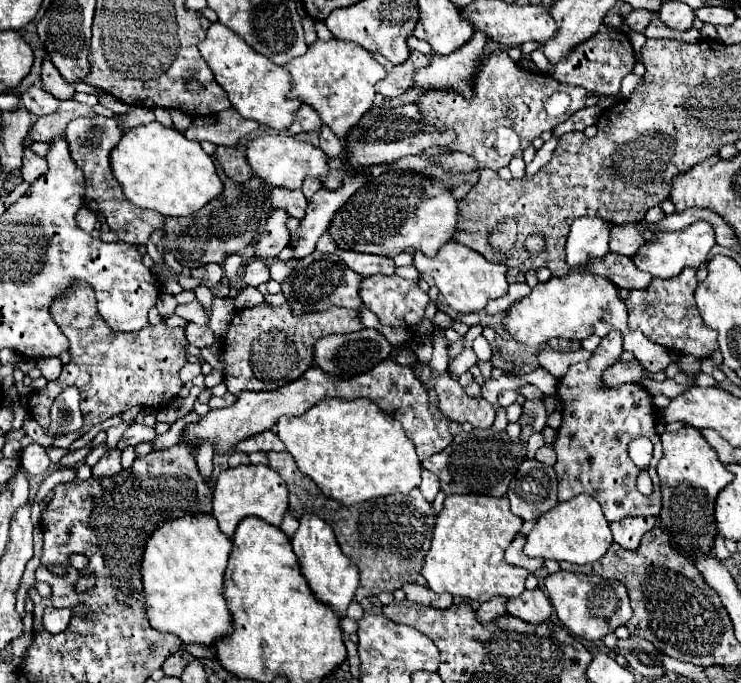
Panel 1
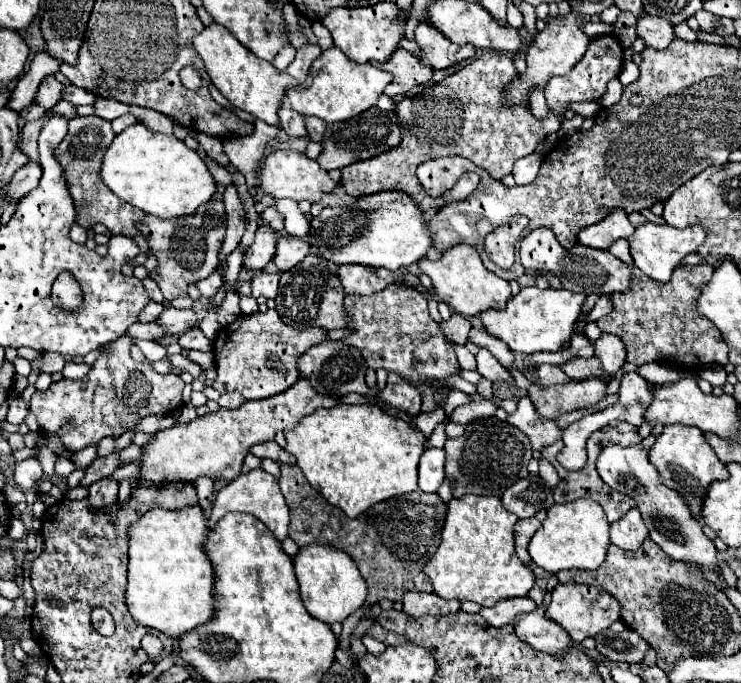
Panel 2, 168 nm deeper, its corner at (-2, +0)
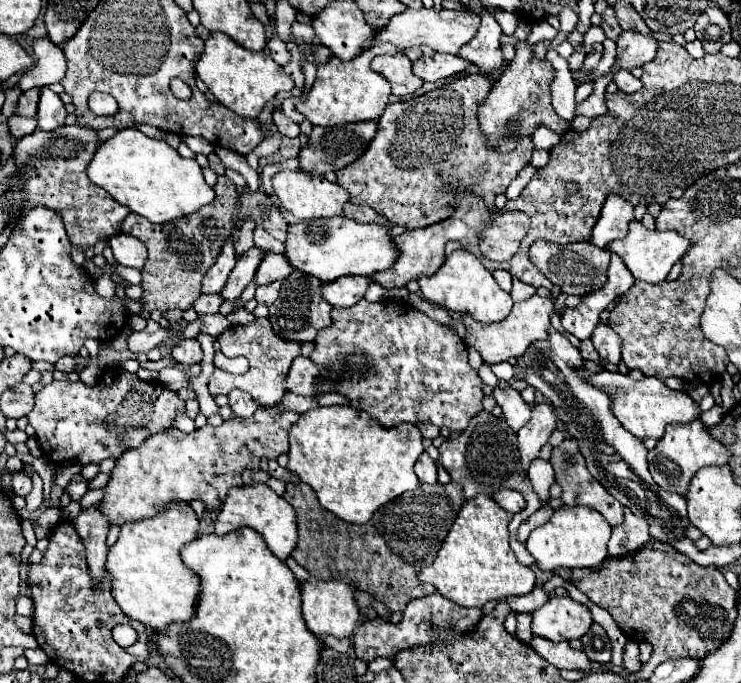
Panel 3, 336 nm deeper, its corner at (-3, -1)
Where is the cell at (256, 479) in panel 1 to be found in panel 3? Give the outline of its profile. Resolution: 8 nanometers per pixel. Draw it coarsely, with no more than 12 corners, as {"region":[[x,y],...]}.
{"region":[[234,486],[214,532],[250,526],[280,560],[298,540],[294,508],[270,486]]}

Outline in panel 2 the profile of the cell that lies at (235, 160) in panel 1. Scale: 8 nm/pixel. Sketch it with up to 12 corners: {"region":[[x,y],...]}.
{"region":[[235,185],[225,189],[227,235],[217,271],[239,245],[245,231],[245,211]]}

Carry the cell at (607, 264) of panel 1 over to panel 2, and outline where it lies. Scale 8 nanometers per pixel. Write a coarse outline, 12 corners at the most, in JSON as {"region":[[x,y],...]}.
{"region":[[547,227],[519,243],[525,269],[585,295],[627,291],[631,267],[609,251],[563,249]]}

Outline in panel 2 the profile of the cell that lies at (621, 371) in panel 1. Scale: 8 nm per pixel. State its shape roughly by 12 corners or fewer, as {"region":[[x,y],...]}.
{"region":[[601,379],[555,387],[529,385],[541,419],[595,405],[605,397]]}

